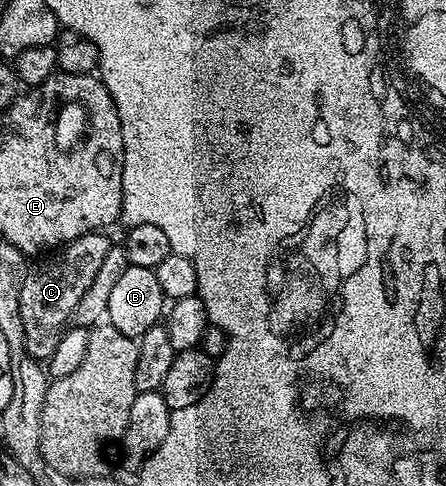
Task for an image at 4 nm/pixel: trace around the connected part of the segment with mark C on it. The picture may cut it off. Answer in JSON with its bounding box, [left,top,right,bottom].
[20,231,111,360]

